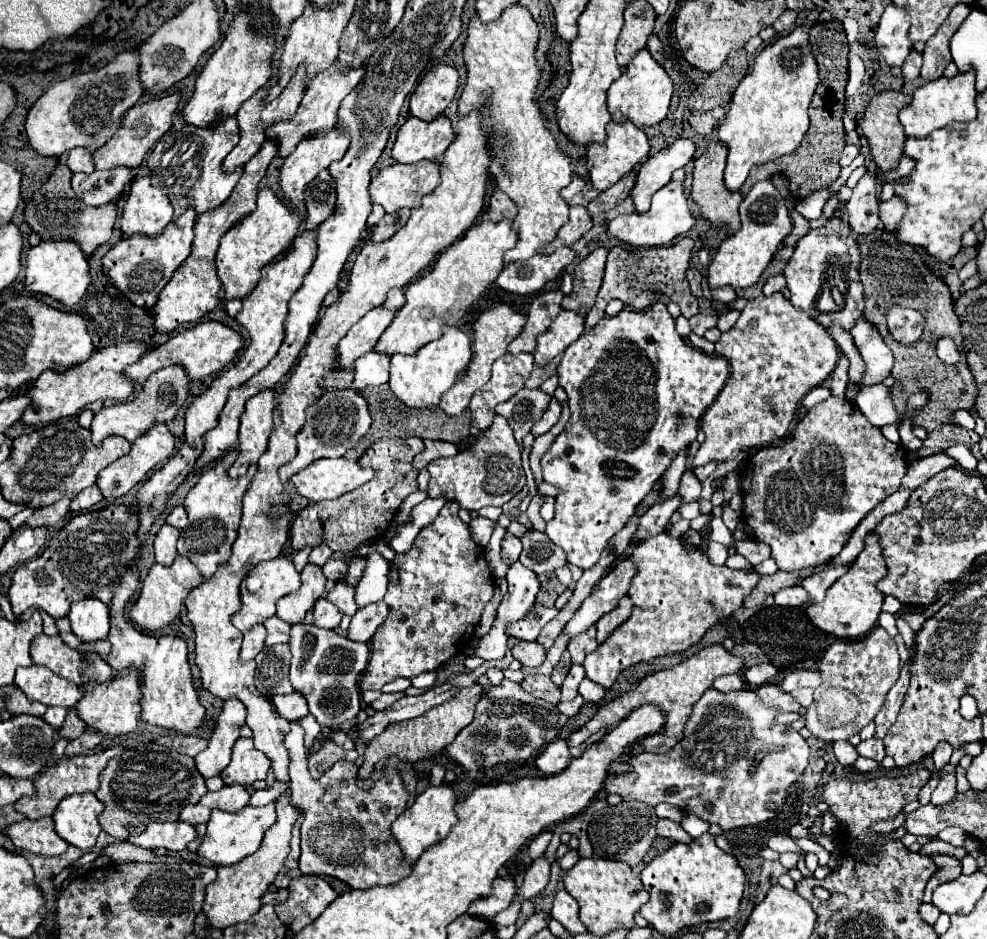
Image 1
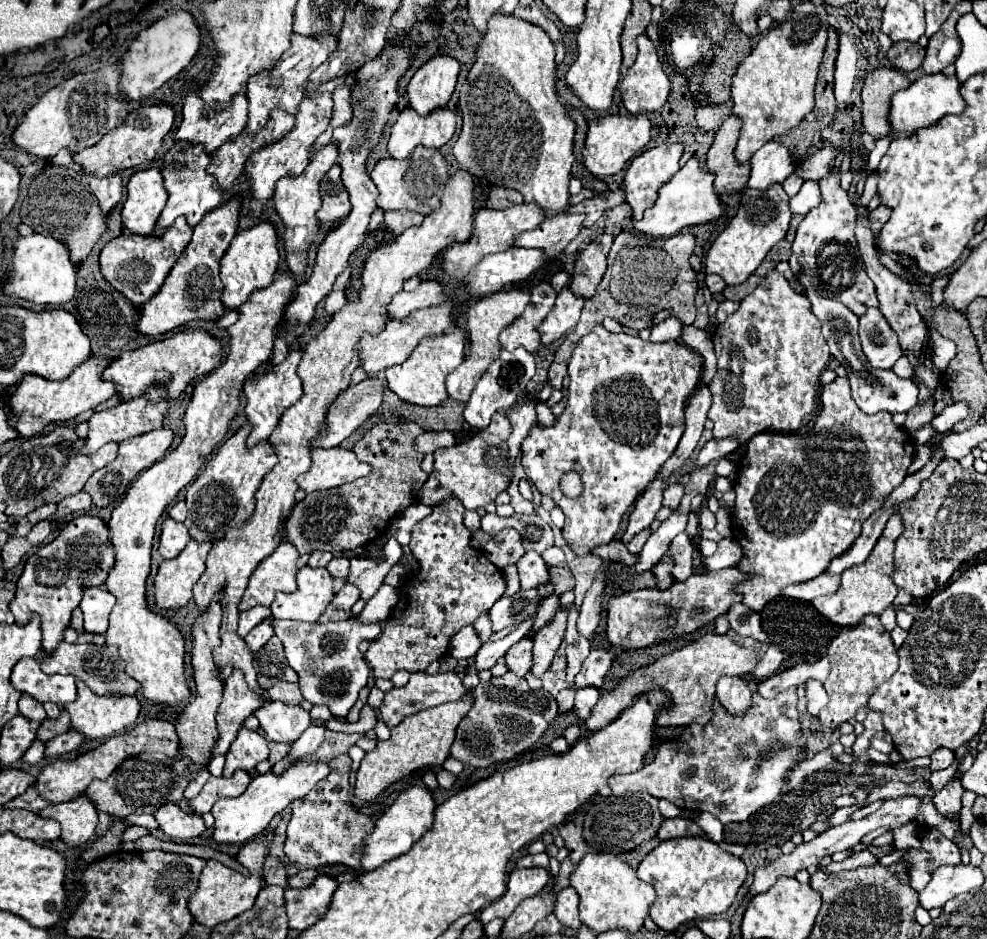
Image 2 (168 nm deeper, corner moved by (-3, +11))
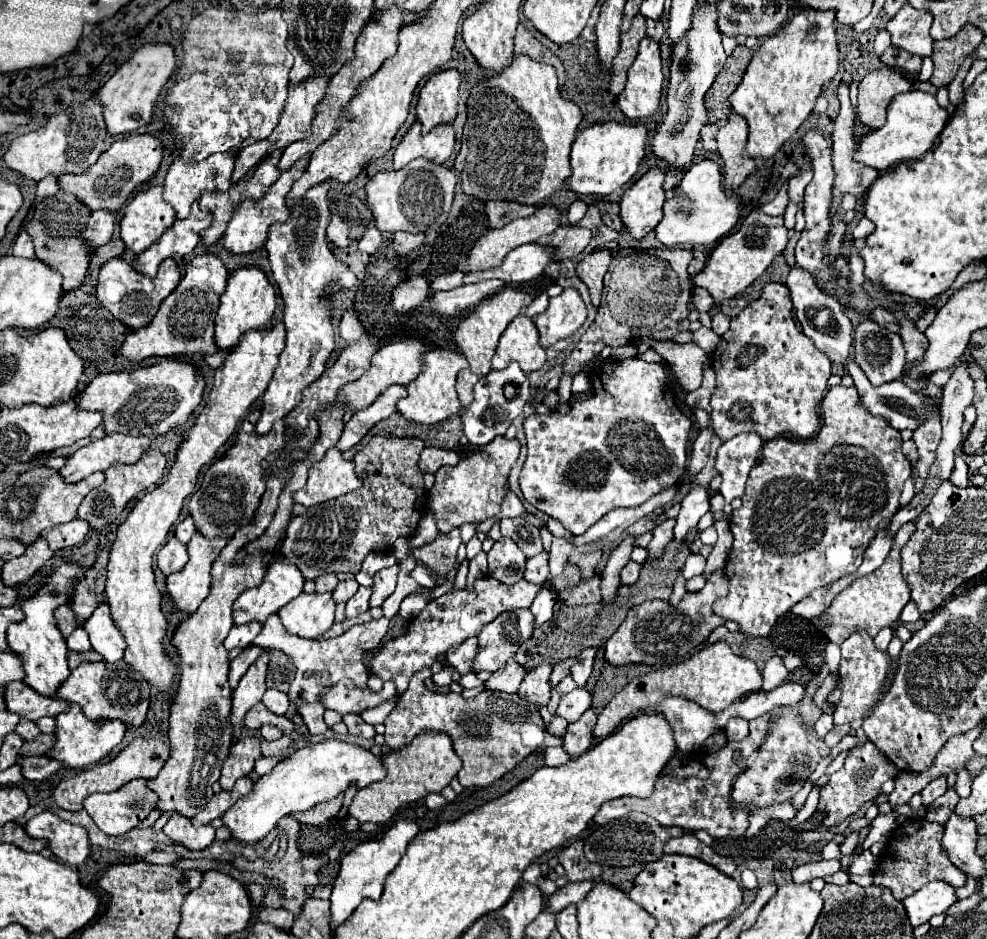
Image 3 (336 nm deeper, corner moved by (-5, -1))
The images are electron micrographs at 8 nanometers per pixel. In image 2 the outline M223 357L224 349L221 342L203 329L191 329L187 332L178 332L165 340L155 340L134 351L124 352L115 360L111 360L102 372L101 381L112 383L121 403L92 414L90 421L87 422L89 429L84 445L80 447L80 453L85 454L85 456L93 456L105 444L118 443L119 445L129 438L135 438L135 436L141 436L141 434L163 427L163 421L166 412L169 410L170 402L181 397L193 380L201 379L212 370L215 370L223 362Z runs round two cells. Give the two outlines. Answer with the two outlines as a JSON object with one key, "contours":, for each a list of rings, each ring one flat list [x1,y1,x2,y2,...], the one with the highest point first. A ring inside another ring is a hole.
{"contours":[[[203,329,181,331,165,340,155,340,142,348,124,352,111,360,101,375,101,381,110,382,120,402,146,397,150,402,164,399,174,401,184,394,187,386,196,379,215,370,223,362,224,349,217,339]],[[139,397,129,402,121,402,117,406,94,412,87,422,88,433,84,445,80,447,80,453,85,456,93,456,97,450,105,444,127,441,129,438,141,436,147,432,152,432,163,427,163,421,170,407,171,400,164,399,161,402,150,402,146,397]]]}

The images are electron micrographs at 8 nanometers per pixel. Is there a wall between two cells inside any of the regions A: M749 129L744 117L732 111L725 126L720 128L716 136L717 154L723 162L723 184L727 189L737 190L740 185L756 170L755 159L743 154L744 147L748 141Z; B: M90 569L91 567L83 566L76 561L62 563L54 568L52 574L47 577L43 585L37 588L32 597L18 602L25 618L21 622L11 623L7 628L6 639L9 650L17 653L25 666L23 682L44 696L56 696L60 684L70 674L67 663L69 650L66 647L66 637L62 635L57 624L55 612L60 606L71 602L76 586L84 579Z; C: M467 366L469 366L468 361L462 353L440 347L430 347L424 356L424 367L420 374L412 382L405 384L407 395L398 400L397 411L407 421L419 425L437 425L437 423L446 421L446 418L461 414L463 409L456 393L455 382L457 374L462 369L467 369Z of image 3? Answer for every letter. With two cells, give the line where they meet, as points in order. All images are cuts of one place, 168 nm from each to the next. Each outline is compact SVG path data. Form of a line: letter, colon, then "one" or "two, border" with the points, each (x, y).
A: one
B: one
C: one

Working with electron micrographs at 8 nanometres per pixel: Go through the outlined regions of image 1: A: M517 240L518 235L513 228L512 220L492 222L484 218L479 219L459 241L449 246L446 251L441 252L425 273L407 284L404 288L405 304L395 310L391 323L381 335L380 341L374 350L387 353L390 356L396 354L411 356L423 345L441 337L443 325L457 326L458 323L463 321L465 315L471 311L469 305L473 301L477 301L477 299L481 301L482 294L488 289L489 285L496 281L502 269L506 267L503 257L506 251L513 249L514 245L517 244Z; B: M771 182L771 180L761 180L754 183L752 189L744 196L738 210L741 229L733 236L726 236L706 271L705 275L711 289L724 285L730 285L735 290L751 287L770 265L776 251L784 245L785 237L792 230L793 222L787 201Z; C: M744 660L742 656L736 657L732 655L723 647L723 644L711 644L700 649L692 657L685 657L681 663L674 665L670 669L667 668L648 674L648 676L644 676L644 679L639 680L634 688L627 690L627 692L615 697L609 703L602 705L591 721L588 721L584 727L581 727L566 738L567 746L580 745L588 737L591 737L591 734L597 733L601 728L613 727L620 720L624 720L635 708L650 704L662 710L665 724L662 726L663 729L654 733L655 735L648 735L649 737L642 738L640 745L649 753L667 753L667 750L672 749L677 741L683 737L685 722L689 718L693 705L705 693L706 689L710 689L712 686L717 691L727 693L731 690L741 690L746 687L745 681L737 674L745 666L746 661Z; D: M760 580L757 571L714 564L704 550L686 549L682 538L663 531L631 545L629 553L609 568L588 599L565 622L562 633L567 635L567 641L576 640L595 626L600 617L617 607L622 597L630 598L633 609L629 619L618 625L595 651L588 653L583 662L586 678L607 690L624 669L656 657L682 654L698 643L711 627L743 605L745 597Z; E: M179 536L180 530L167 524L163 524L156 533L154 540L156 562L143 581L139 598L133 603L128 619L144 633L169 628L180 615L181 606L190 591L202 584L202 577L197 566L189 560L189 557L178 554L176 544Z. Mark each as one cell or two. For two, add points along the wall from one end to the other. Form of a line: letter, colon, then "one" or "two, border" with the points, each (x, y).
A: one
B: one
C: two, border (736, 674), (720, 674), (712, 682), (712, 686)
D: two, border (624, 558), (631, 561), (636, 569), (630, 578), (626, 592), (627, 595)
E: two, border (178, 554), (170, 565), (155, 562)

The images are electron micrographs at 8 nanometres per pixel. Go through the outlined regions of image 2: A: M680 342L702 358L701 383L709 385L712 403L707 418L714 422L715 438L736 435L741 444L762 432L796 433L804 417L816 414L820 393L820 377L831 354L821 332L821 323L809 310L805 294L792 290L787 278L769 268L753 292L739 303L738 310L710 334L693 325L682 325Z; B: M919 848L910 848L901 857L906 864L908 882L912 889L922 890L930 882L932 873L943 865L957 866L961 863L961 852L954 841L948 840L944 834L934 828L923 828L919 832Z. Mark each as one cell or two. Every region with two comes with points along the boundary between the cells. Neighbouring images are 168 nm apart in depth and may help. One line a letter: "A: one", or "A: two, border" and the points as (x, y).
A: two, border (712, 334), (712, 348), (716, 365), (715, 374), (709, 381), (709, 384)
B: one

